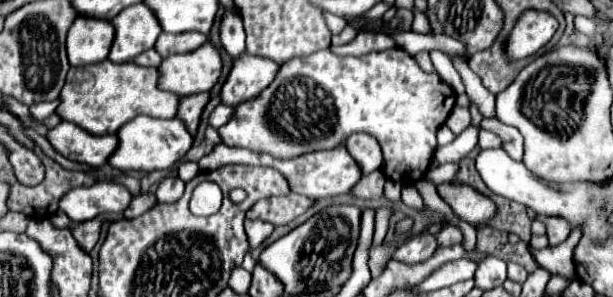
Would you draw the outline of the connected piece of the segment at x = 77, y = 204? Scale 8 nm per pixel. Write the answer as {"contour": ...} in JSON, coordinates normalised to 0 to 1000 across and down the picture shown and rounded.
{"contour":[[[158,609],[145,630],[116,636],[98,673],[96,700],[117,744],[144,744],[163,717],[199,717],[212,677],[215,657],[206,630],[186,613]]]}

